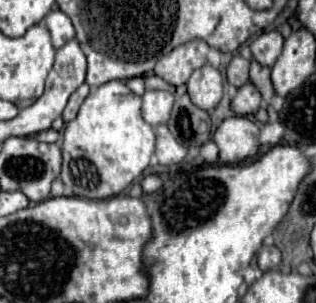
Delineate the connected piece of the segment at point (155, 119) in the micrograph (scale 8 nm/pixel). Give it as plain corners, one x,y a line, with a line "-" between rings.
147,90
143,94
143,108
141,108
145,122
149,122
151,126
165,124
171,114
173,100
175,98
169,90

